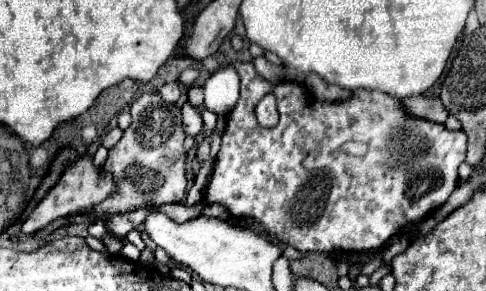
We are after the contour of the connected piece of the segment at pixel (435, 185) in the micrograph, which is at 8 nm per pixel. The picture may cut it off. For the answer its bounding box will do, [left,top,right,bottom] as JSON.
[204,62,466,252]

